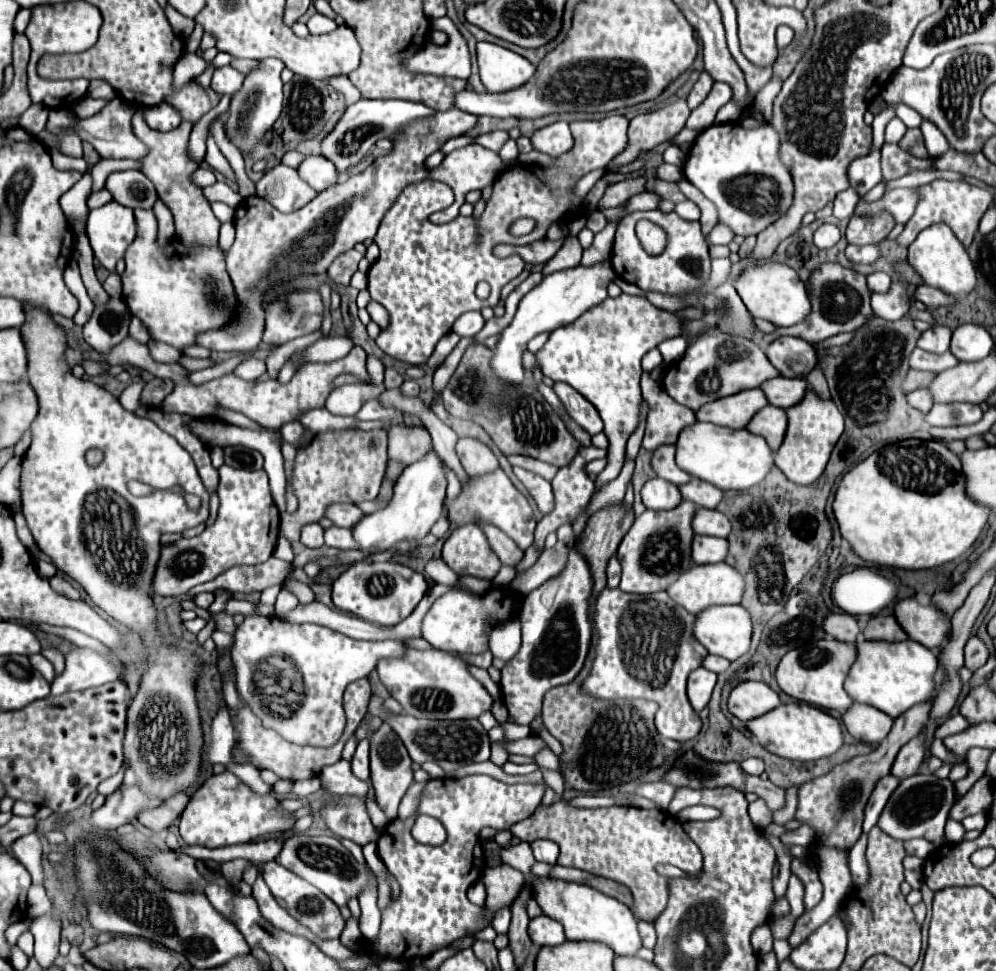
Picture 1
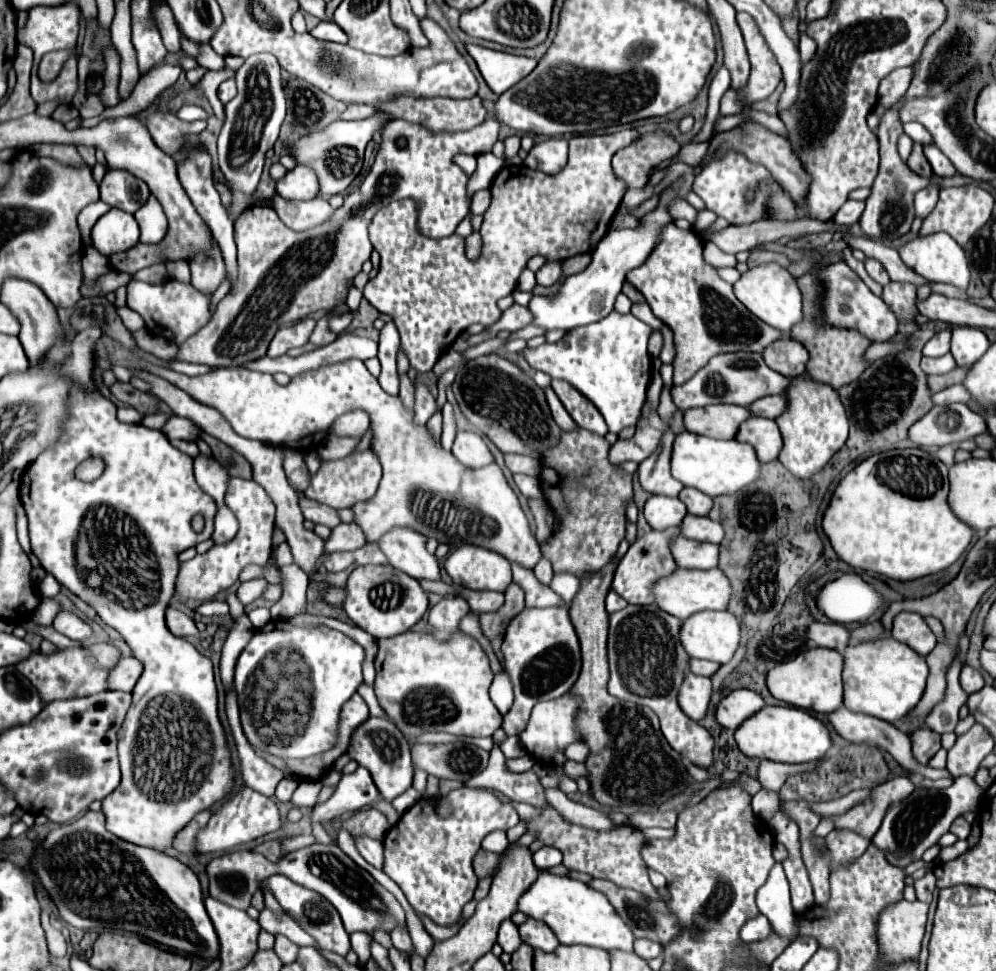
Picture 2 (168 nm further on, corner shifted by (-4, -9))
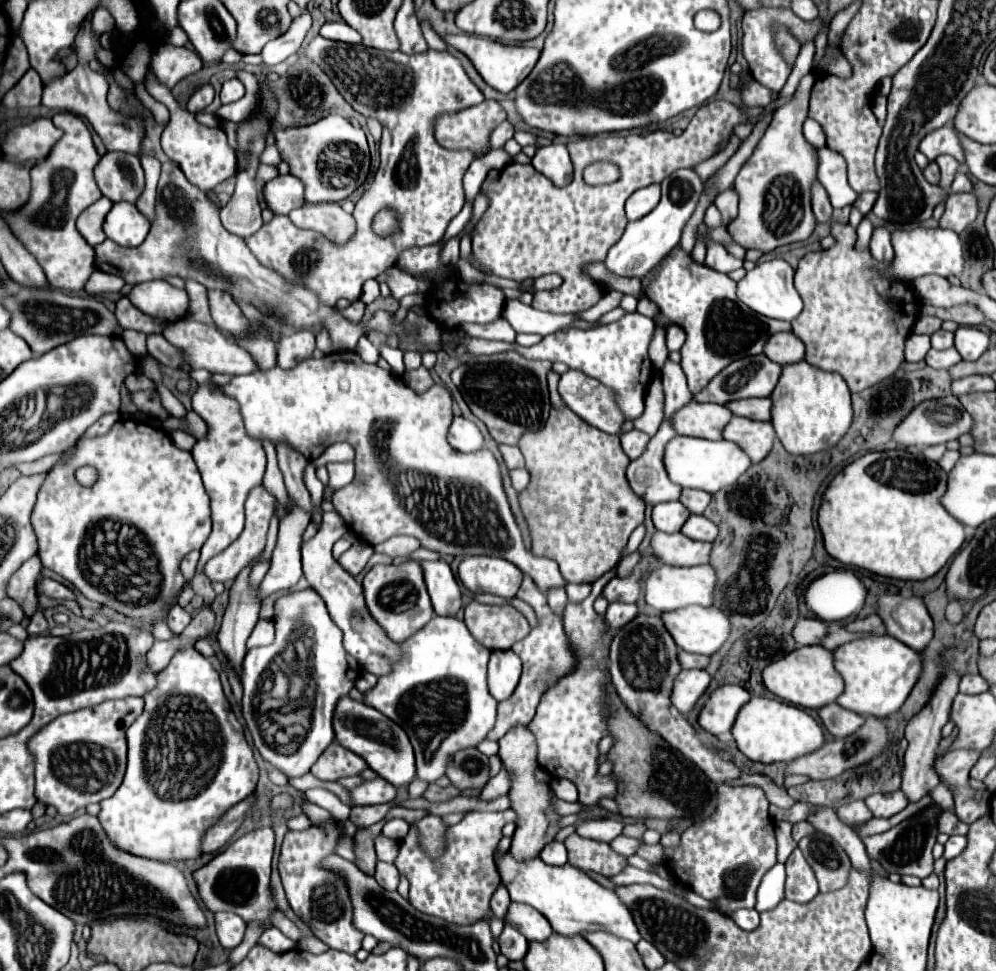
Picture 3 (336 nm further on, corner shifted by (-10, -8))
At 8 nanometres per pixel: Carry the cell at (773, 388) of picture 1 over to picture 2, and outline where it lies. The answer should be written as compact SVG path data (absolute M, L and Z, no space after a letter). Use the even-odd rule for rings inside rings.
M782 394L778 396L766 396L760 398L758 402L752 402L752 406L748 408L752 412L752 416L762 416L762 418L778 418L786 408L786 398Z

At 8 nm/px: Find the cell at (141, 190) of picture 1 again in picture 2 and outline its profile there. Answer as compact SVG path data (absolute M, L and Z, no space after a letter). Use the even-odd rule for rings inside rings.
M110 168L100 182L100 200L128 214L134 214L148 200L148 196L150 190L146 182L136 178L128 170Z

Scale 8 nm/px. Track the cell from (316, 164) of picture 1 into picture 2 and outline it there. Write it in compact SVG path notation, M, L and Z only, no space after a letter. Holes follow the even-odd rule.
M296 166L276 182L276 194L286 200L312 200L318 196L316 174L308 166Z

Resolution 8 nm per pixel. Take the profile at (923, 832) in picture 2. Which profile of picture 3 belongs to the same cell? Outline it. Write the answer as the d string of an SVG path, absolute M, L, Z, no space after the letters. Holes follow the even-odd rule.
M932 803L926 809L912 815L910 819L898 823L890 831L880 833L876 837L868 837L868 841L864 841L868 855L876 857L876 861L880 861L880 865L884 869L888 869L890 873L916 875L920 879L928 877L932 873L932 865L934 865L932 847L936 845L936 837L938 837L938 817L940 817L940 813L942 813L942 807L938 803Z

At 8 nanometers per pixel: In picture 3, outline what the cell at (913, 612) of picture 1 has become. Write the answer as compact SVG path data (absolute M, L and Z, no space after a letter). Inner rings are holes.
M884 595L878 601L878 615L888 635L914 651L924 651L934 637L932 619L920 597L902 599L900 595Z

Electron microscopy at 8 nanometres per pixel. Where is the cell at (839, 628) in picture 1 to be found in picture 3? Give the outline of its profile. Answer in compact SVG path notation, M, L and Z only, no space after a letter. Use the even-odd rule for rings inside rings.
M800 619L792 631L792 637L798 645L820 645L828 631L828 625L820 619Z

